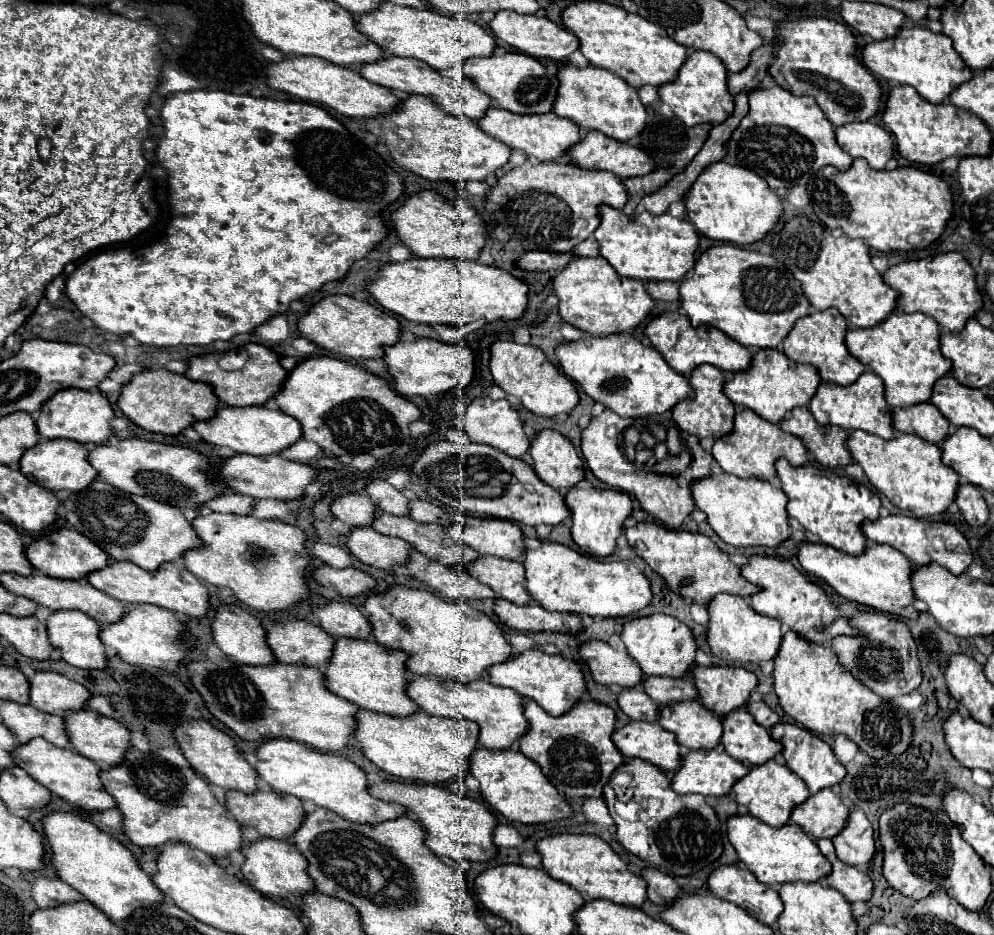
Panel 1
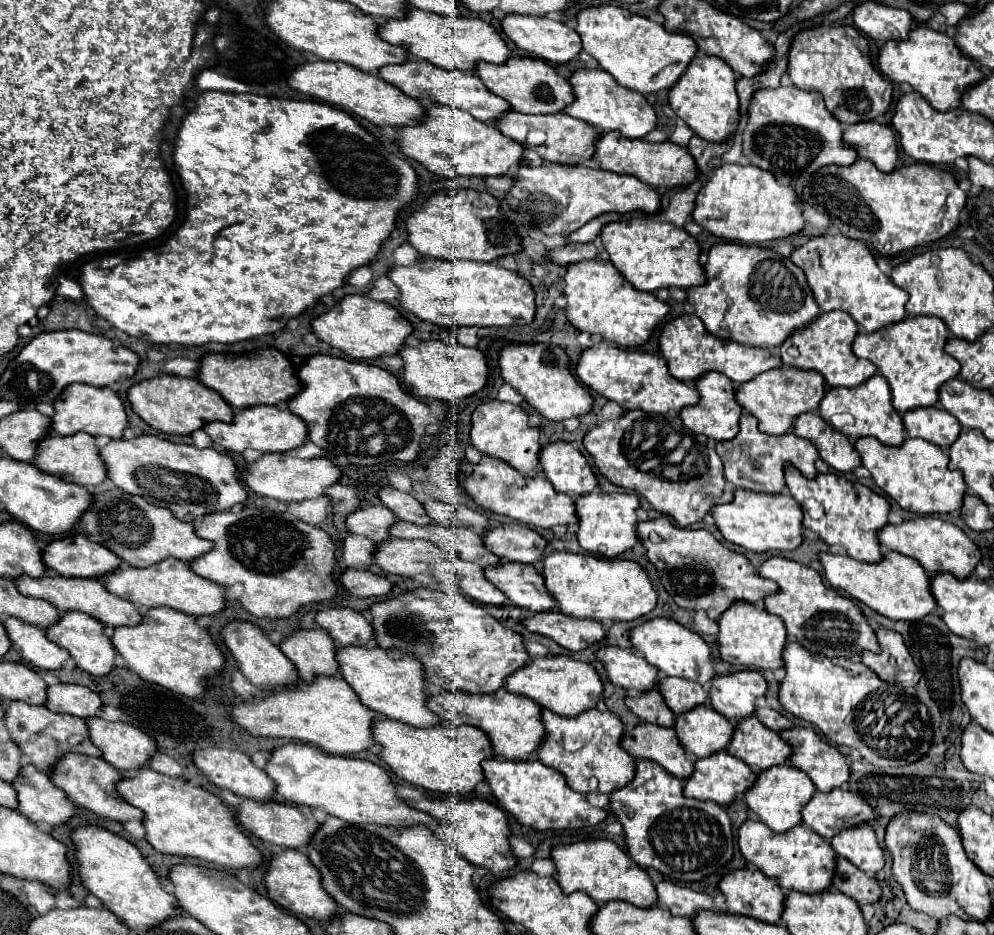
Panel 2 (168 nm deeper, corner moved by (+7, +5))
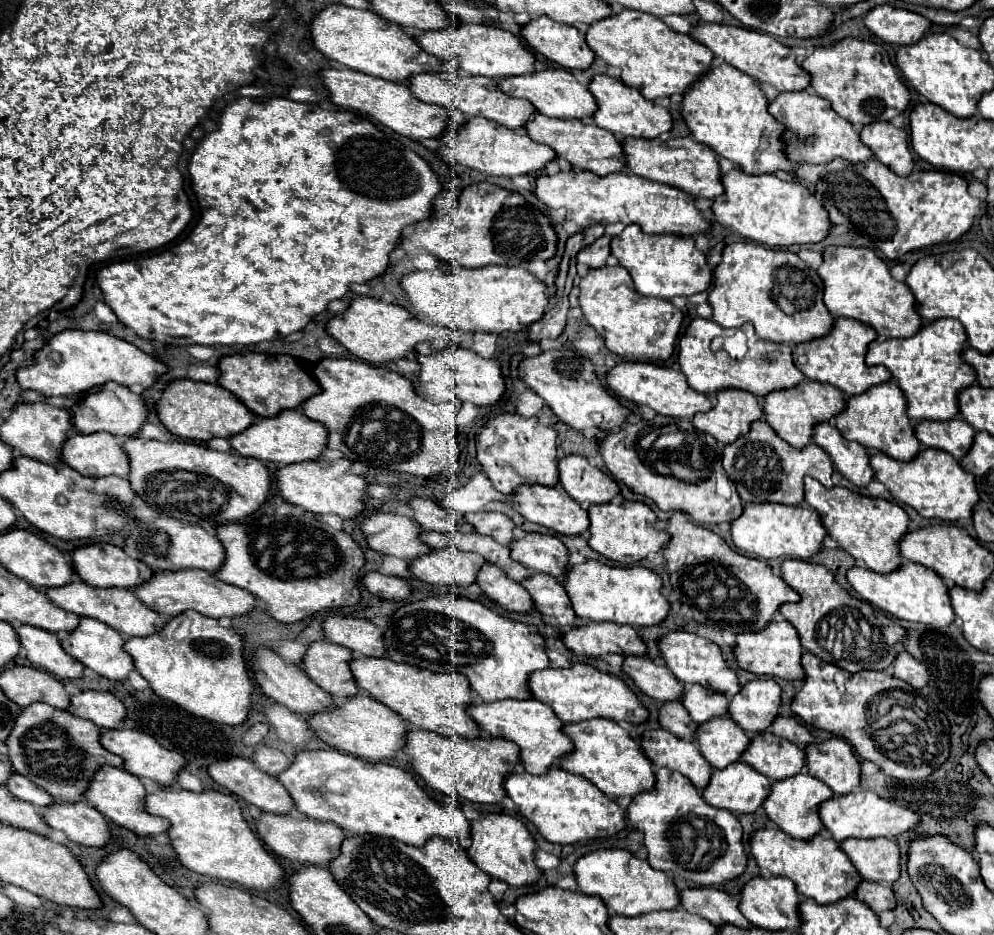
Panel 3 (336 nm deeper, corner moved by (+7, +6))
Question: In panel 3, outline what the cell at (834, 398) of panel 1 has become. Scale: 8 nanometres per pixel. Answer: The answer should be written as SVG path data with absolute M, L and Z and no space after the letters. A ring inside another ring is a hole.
M895 381L879 383L861 395L849 397L845 403L845 409L839 415L835 415L833 421L847 441L857 441L867 449L883 451L889 457L899 461L911 461L921 449L921 443L917 441L913 425L909 423L909 417L905 411L903 391L897 387Z

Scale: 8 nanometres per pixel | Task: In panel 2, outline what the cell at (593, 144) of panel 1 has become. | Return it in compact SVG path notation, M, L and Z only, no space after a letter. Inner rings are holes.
M609 132L597 140L597 150L595 150L593 160L603 170L611 170L617 174L631 174L649 186L665 188L665 190L677 188L677 186L689 186L697 178L701 178L701 172L697 170L697 164L693 156L689 154L689 150L671 140L657 144L657 142L647 142L647 140L629 140L617 132Z

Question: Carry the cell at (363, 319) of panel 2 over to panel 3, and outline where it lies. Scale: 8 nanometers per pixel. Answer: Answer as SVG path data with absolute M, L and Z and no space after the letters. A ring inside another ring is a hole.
M355 297L347 311L327 323L327 333L361 361L385 363L409 355L421 341L433 341L437 337L437 327L421 323L399 305L371 297Z

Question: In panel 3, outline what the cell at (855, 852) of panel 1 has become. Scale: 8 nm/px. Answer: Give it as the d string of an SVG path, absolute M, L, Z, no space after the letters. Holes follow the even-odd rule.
M887 837L843 841L841 849L847 853L863 879L877 883L893 883L899 879L899 847Z

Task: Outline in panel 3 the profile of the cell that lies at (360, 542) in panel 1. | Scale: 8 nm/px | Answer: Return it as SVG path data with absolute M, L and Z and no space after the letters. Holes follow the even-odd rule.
M457 547L431 549L409 563L409 573L425 583L439 585L471 585L485 559L477 553L461 551Z

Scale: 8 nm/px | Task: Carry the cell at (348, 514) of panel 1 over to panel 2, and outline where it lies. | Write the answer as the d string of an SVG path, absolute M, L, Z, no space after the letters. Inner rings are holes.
M369 506L347 516L347 532L365 536L375 544L391 538L389 530L397 522L397 516L385 506Z

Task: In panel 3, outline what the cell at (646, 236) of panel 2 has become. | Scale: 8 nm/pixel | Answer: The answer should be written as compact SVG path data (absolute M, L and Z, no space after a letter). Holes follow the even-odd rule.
M627 225L623 233L613 237L611 255L629 271L641 295L671 299L675 295L701 293L711 287L713 273L705 253L695 249L695 241L689 235L645 235L639 225Z

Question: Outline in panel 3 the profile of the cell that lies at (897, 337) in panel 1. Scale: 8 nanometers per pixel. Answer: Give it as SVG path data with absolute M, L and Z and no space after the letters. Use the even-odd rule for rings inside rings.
M937 319L923 325L913 337L871 341L867 349L867 365L885 365L907 401L907 415L915 421L947 421L957 415L957 393L975 381L971 365L961 361L961 351L967 345L965 329L959 321Z

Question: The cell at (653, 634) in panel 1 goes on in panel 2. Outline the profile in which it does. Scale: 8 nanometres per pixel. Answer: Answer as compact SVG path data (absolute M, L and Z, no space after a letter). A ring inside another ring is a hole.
M669 618L647 620L641 626L633 628L629 636L635 650L639 650L645 656L645 660L649 660L665 676L695 680L695 682L701 682L703 686L717 676L707 642L697 632L691 632L689 628L677 624L675 620L669 620Z

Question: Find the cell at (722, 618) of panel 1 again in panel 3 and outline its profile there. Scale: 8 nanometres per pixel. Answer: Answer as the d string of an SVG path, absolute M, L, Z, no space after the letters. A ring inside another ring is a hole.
M771 621L763 631L755 633L739 633L733 655L735 661L741 669L751 671L755 675L765 675L765 677L779 677L779 679L803 679L803 669L801 669L801 643L799 635L789 621Z

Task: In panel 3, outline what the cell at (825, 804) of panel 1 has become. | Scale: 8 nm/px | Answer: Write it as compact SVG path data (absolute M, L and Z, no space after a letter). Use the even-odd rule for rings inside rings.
M851 791L847 795L835 795L819 805L819 817L823 823L823 829L831 833L835 841L845 841L849 837L855 839L873 839L873 837L897 837L899 833L913 829L919 821L919 815L913 813L907 807L899 807L891 801L885 801L877 797L871 791Z

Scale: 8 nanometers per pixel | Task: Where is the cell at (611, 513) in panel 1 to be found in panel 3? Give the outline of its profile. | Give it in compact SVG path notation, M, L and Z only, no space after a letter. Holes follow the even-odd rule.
M609 501L609 503L591 505L587 511L591 519L591 527L589 527L591 537L587 543L593 551L597 551L599 555L611 561L619 561L623 565L637 563L645 559L647 553L661 551L663 545L669 541L669 535L657 525L655 513L641 501L623 501L621 505Z

